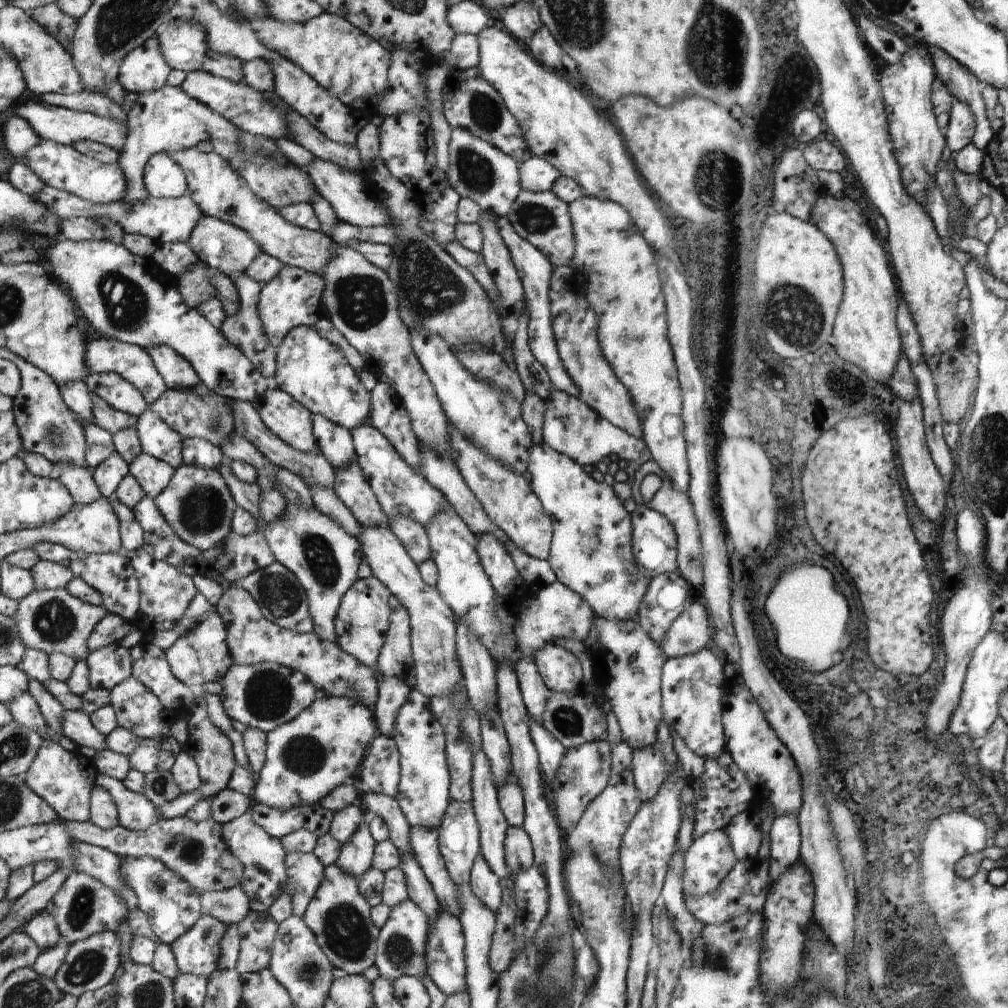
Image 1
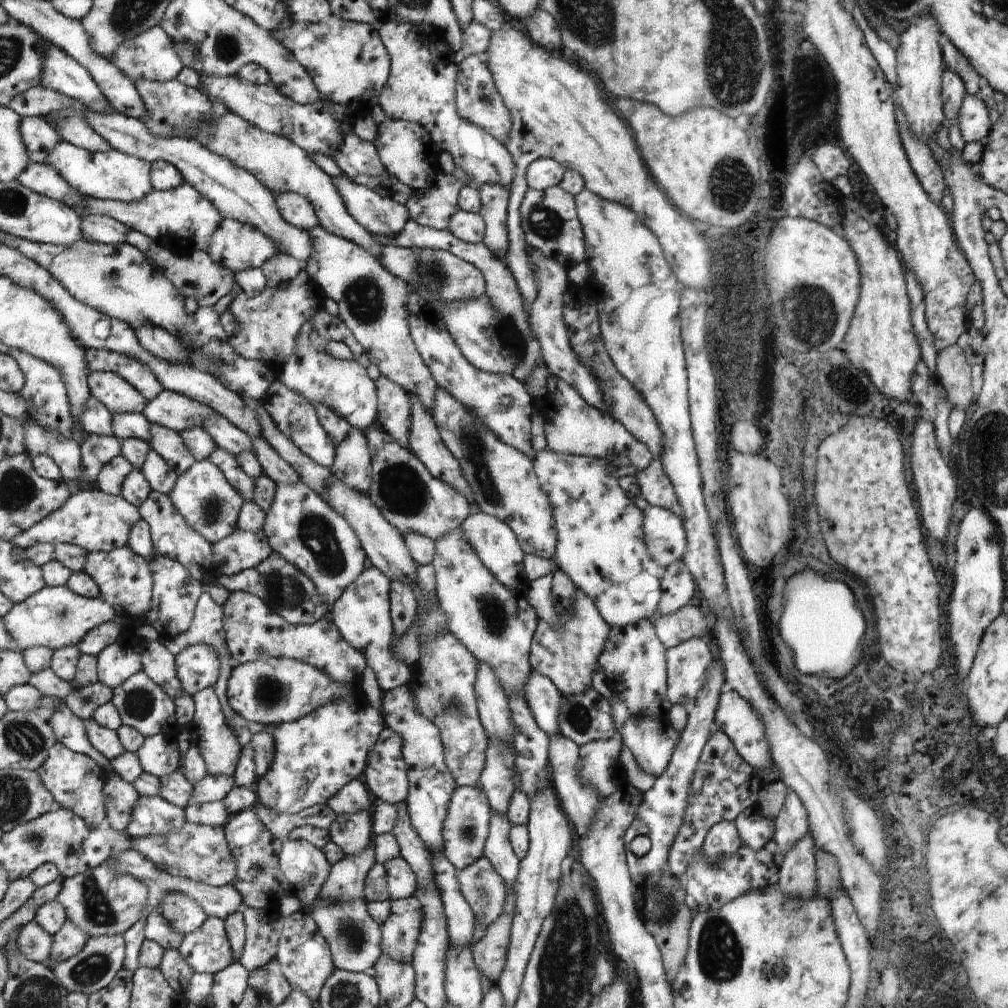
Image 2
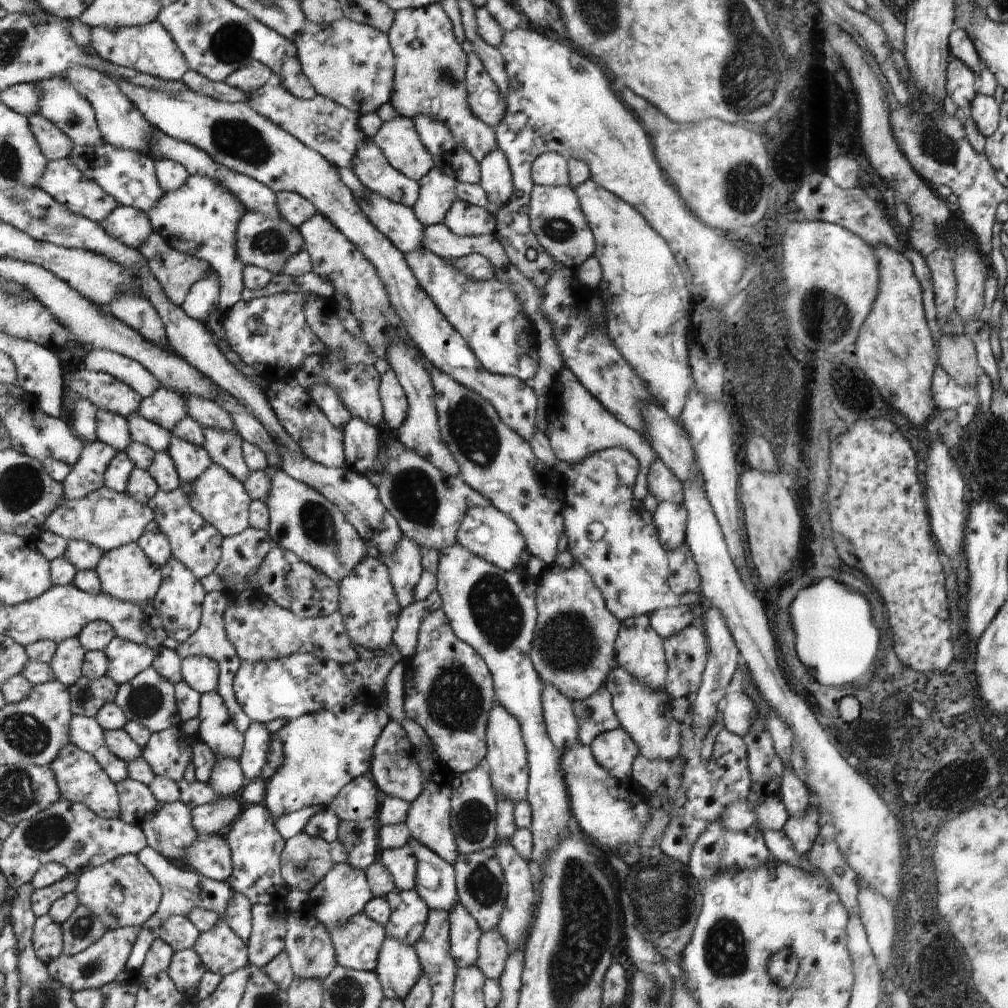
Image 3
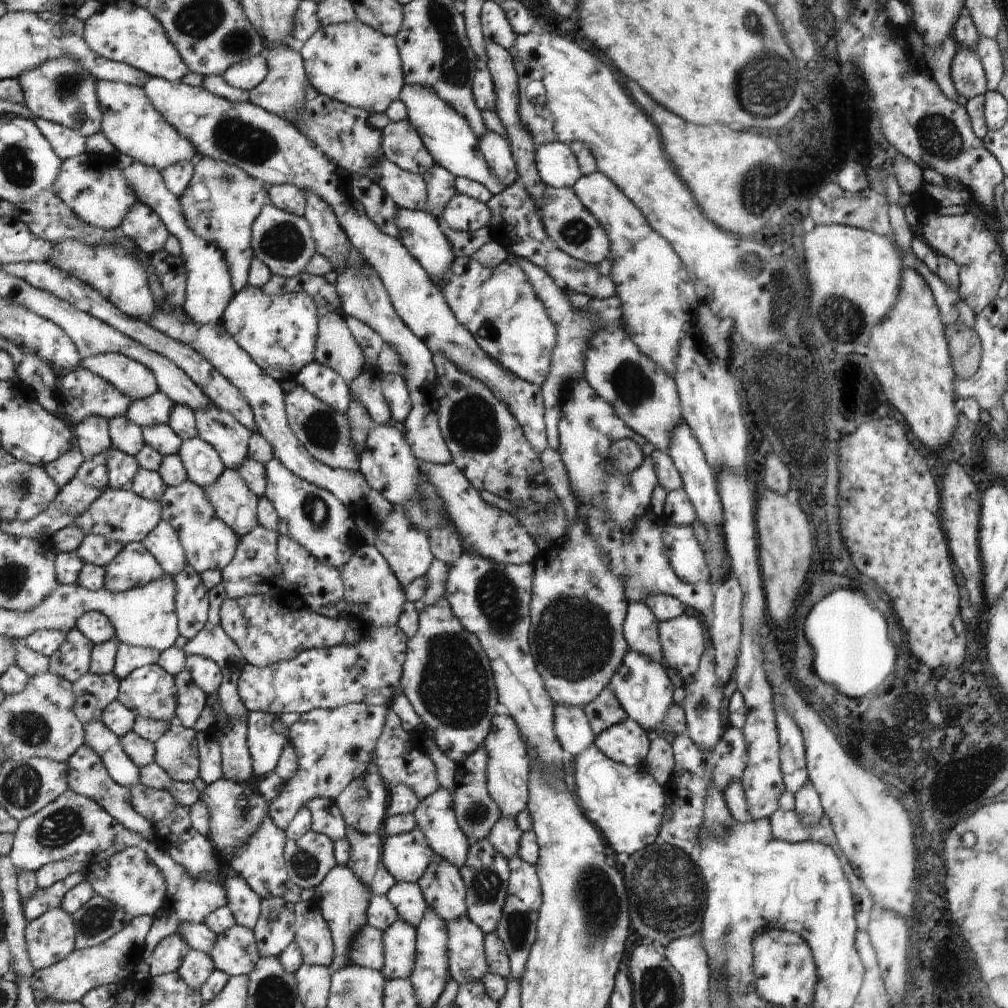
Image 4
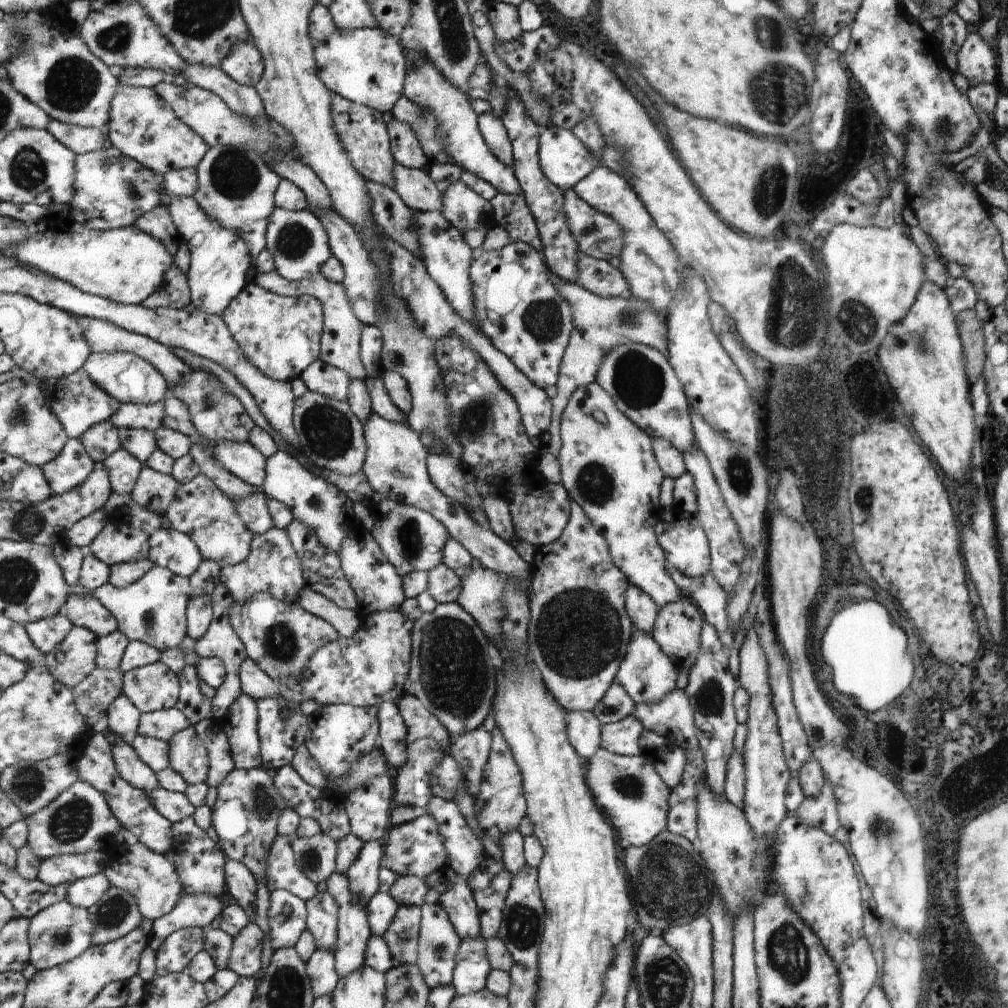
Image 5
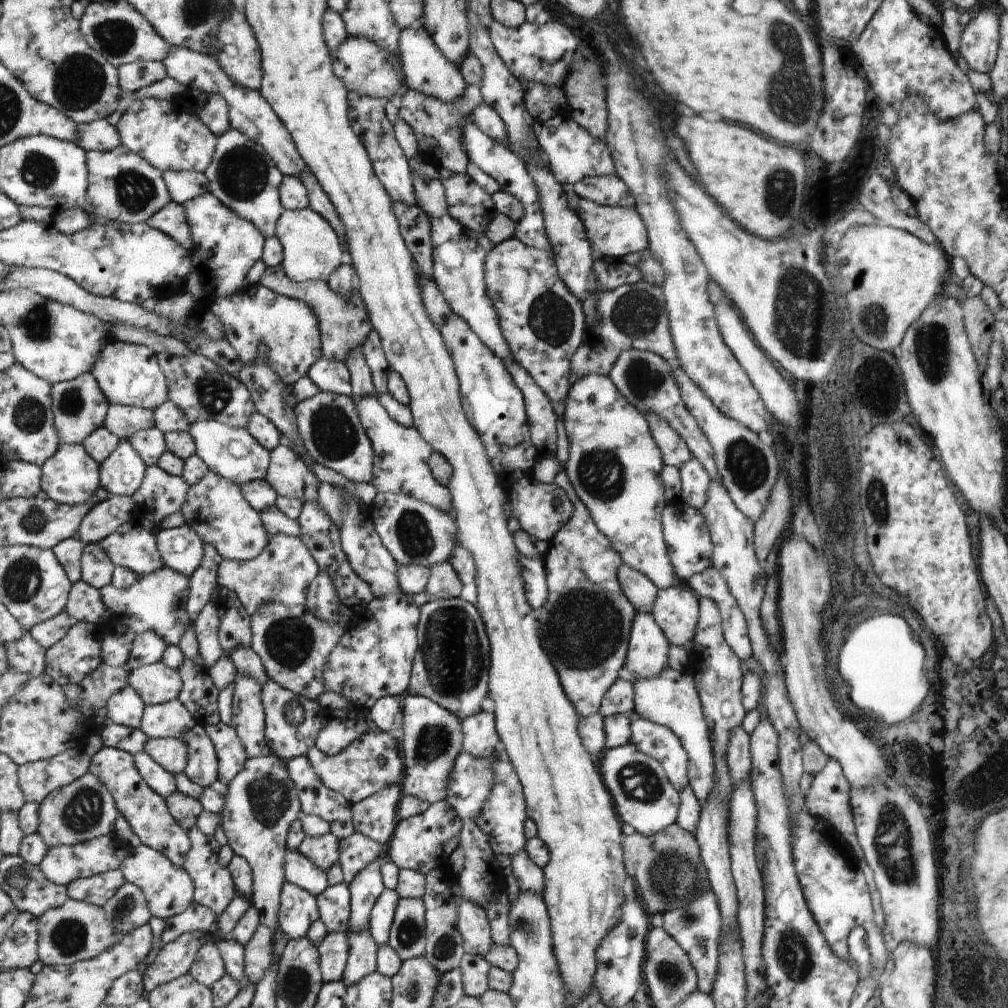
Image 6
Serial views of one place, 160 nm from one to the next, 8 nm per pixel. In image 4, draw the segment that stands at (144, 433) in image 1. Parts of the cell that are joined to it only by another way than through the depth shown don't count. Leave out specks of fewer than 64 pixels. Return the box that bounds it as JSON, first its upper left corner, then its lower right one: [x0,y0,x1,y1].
[177,436,225,487]

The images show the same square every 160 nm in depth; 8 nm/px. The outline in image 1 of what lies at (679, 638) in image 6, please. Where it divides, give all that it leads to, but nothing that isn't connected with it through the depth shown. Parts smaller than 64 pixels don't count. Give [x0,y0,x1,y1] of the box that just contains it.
[661,648,727,762]

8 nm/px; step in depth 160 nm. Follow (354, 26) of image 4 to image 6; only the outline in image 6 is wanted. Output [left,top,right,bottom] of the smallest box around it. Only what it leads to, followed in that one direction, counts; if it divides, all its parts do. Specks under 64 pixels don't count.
[332,36,402,101]

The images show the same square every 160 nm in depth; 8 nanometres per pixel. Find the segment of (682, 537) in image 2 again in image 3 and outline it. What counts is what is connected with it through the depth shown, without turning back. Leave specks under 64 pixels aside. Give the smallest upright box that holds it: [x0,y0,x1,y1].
[653,502,687,551]

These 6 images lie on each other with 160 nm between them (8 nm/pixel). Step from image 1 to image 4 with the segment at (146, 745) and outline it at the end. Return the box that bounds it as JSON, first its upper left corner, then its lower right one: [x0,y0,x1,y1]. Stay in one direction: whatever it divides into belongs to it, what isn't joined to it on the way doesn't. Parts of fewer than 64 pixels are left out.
[154,722,199,783]

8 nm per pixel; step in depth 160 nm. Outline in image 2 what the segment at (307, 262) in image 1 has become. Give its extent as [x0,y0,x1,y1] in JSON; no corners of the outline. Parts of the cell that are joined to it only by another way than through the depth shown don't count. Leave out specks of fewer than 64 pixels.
[84,110,313,262]

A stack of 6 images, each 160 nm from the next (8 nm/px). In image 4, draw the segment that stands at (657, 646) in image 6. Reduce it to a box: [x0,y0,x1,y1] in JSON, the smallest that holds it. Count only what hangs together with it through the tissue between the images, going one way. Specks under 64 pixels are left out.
[609,650,676,736]

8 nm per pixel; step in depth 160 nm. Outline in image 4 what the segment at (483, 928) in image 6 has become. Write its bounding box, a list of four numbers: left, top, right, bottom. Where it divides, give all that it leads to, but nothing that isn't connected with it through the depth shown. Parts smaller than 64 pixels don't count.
[417,853,467,923]

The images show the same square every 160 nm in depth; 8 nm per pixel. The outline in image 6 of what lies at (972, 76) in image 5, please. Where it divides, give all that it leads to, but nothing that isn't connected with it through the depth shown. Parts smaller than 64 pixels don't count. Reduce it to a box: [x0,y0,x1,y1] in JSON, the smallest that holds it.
[959,10,1000,73]

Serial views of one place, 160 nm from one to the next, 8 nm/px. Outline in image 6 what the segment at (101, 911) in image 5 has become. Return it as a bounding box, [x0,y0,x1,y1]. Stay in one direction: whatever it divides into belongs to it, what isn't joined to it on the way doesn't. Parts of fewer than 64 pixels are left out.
[102,882,153,936]

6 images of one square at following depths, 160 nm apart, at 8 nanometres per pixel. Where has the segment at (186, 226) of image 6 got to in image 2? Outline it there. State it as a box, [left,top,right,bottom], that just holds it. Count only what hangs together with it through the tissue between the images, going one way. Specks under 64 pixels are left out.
[81,215,130,244]

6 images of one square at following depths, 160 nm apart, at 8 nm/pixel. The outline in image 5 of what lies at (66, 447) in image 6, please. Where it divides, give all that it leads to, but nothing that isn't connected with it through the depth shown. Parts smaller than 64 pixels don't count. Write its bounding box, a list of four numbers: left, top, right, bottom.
[44,439,96,495]

